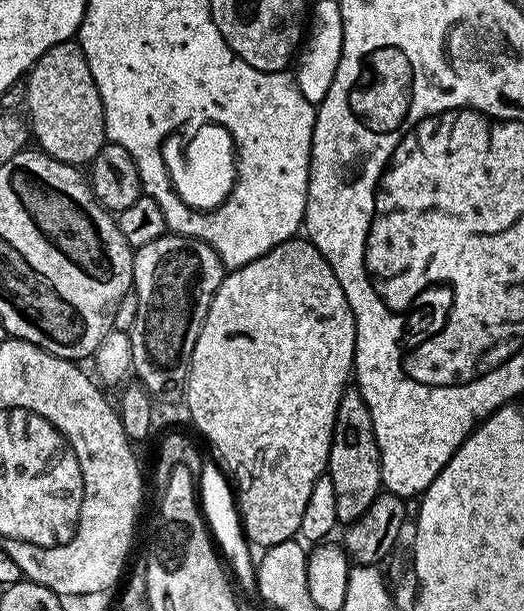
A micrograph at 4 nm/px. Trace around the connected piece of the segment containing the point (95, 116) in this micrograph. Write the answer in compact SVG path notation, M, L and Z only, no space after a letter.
M78 42L53 45L31 66L25 78L28 87L25 119L34 142L35 139L39 142L38 150L74 167L90 164L108 137L101 93L97 93L97 81L89 73L89 61Z

